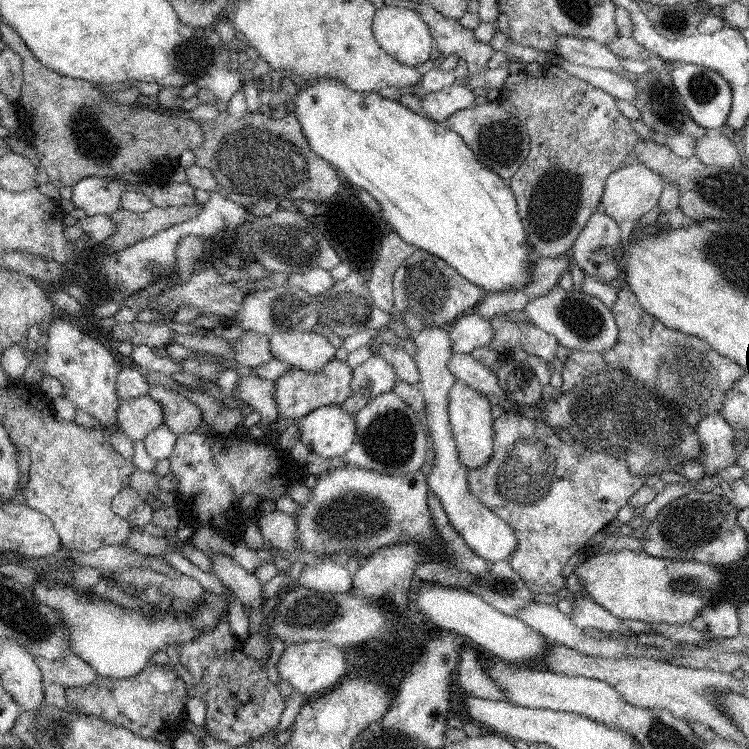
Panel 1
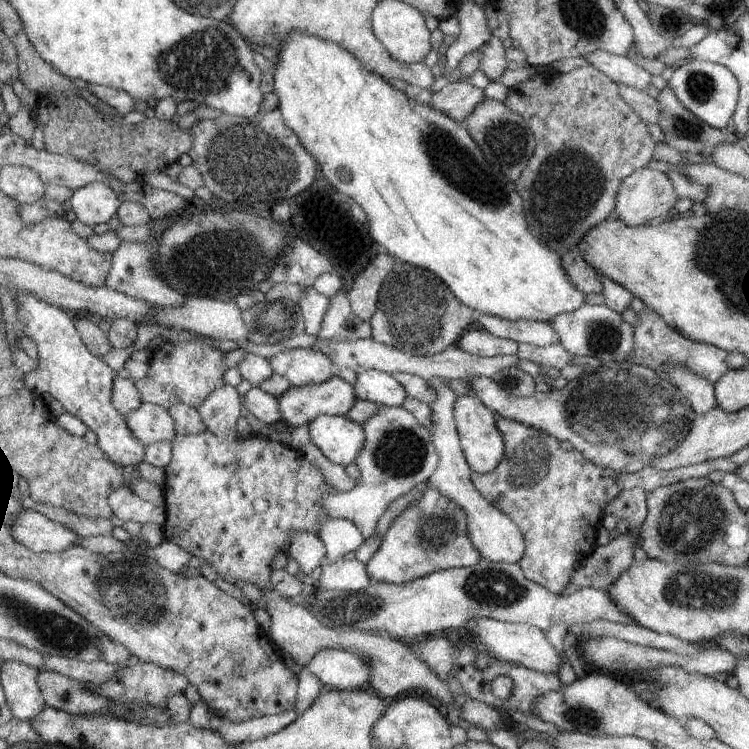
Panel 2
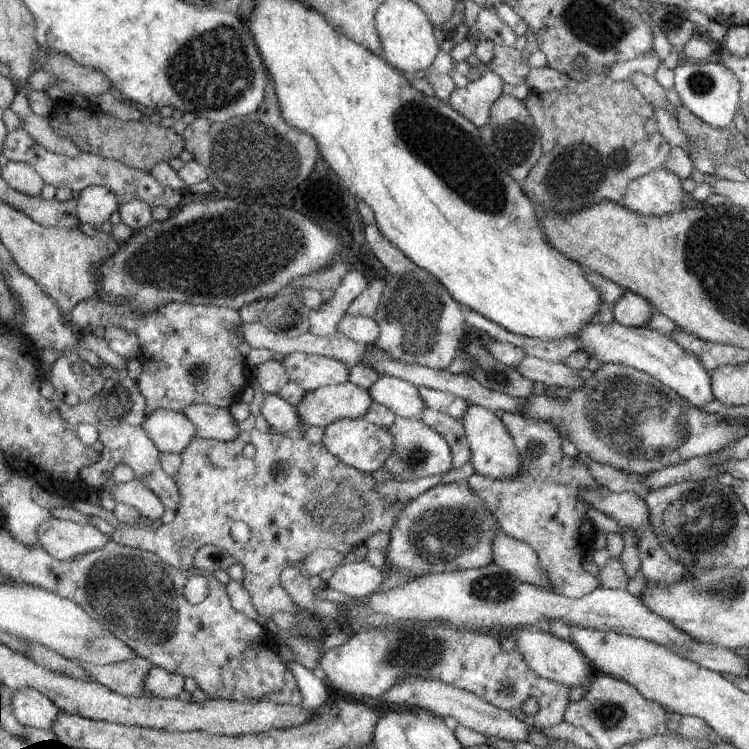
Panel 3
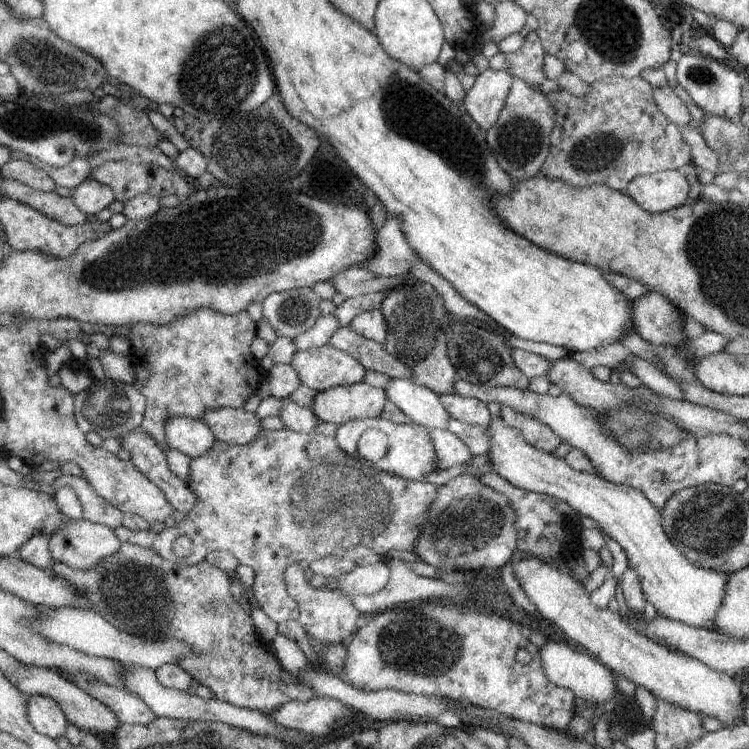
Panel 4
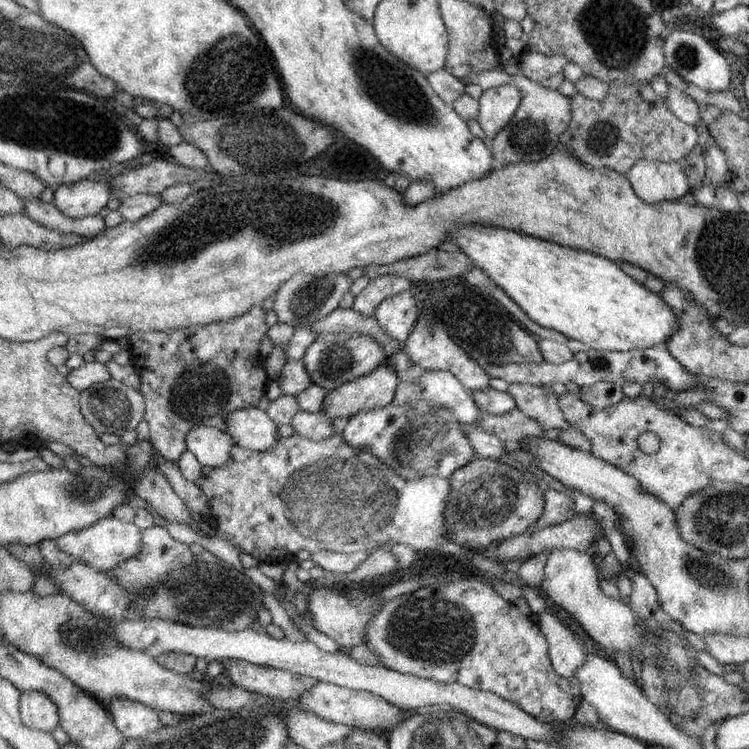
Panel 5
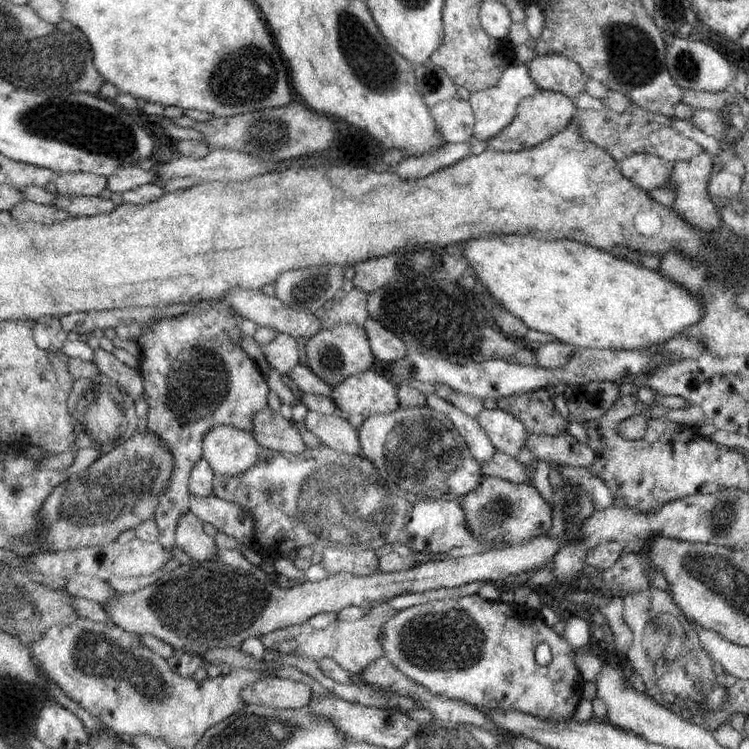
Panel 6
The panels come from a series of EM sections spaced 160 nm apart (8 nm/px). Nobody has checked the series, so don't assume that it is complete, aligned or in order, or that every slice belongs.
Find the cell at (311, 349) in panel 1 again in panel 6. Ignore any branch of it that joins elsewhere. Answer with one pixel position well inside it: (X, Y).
(333, 354)

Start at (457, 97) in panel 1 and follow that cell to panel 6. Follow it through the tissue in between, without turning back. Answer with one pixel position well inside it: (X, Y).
(494, 108)

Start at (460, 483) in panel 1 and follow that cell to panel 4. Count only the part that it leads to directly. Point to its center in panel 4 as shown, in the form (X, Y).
(686, 682)

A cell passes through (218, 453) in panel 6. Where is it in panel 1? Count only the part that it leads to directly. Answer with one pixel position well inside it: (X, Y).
(137, 417)

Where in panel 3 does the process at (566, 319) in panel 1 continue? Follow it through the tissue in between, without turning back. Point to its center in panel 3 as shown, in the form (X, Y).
(640, 348)

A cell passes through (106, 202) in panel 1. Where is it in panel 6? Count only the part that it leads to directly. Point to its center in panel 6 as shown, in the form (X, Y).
(76, 184)

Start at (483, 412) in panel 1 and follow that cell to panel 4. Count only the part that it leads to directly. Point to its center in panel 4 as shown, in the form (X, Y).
(679, 591)

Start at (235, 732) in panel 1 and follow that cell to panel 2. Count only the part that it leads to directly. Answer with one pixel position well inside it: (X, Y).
(188, 624)

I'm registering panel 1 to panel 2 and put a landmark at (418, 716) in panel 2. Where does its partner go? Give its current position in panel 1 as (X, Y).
(419, 718)

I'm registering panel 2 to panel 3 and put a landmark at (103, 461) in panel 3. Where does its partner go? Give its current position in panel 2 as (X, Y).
(103, 461)

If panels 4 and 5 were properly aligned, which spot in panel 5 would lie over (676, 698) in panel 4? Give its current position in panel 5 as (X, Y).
(675, 694)

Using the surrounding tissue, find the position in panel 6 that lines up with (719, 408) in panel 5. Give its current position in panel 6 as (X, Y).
(715, 406)

